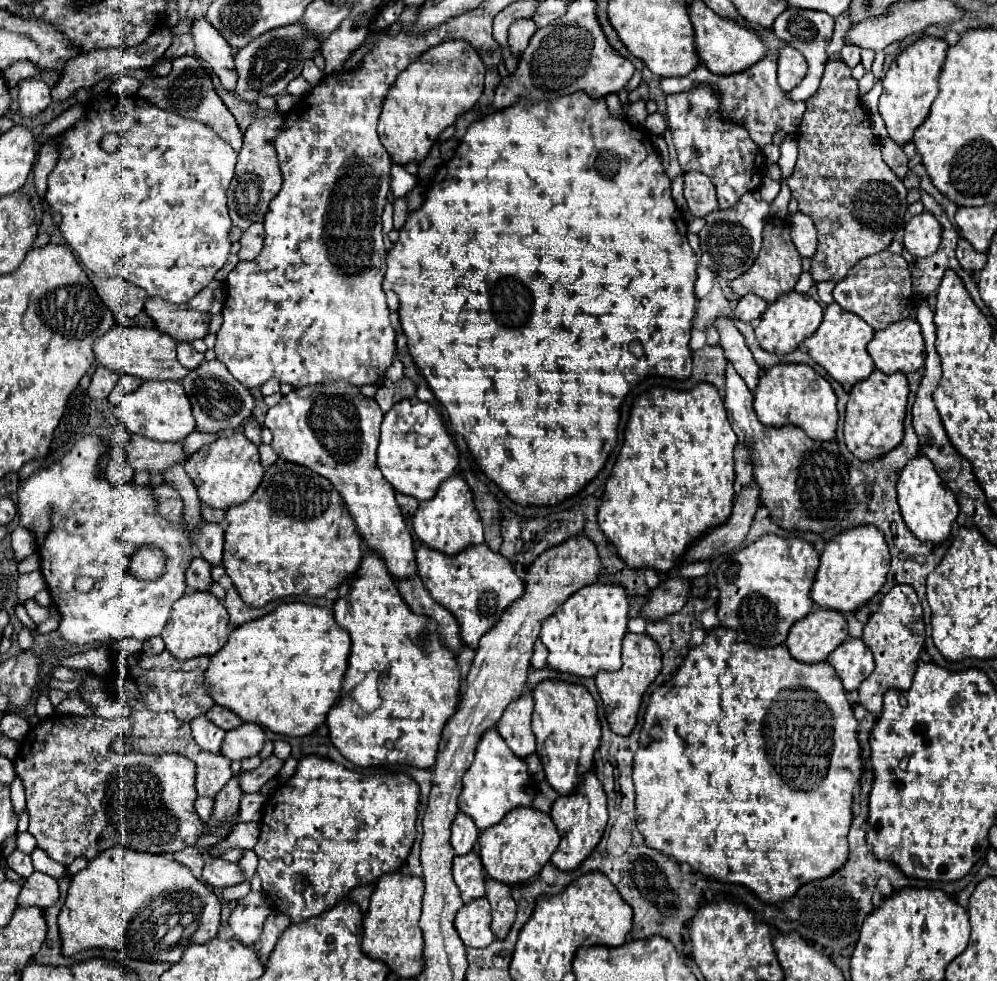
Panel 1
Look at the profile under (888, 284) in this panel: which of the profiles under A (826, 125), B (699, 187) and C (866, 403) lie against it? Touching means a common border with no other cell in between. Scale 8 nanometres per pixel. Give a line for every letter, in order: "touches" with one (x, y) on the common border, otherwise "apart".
A: touches (861, 260)
B: apart
C: apart

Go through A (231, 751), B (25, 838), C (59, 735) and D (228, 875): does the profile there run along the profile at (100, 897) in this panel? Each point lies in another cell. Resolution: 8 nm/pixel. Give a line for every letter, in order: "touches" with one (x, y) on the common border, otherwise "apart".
A: apart
B: apart
C: touches (127, 847)
D: touches (207, 885)

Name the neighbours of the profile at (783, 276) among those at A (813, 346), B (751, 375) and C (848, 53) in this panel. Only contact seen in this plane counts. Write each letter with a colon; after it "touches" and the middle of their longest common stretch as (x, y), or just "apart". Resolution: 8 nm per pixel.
A: apart
B: apart
C: apart

